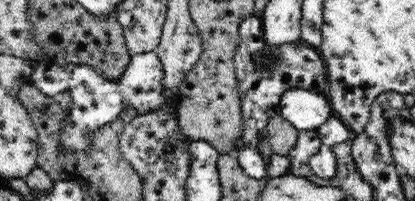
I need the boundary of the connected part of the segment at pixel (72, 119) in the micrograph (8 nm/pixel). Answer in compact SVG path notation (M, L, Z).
M156 51L142 52L130 57L129 64L118 78L118 81L109 80L95 72L89 65L83 64L45 64L31 76L33 84L47 96L55 96L59 92L70 92L72 108L63 118L61 130L61 145L67 151L84 151L88 149L88 136L99 128L114 122L123 112L123 108L132 108L138 115L169 108L167 97L163 95L163 63Z

